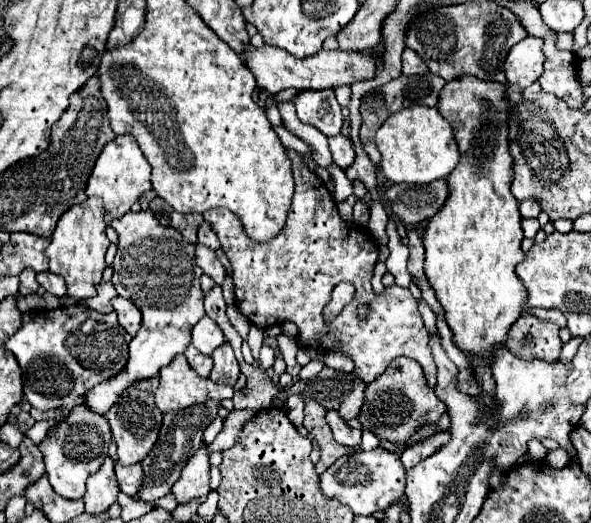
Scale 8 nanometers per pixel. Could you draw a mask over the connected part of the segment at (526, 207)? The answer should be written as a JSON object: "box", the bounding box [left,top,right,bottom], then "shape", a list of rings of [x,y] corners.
{"box":[519,199,541,219],"shape":[[[533,199],[523,201],[523,203],[521,203],[521,207],[519,207],[519,211],[521,211],[521,215],[523,215],[523,217],[533,217],[533,219],[541,213],[539,203],[537,203],[537,201],[533,201]]]}

